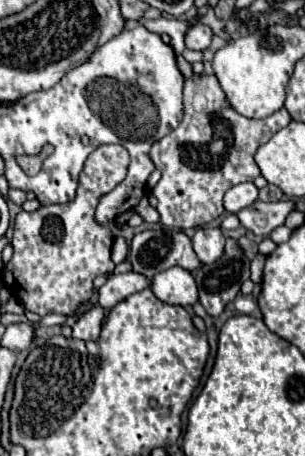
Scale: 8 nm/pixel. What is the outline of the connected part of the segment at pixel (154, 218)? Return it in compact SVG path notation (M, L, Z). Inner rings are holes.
M143 198L143 200L135 206L135 212L137 212L145 222L159 222L159 212L147 202L147 198Z

